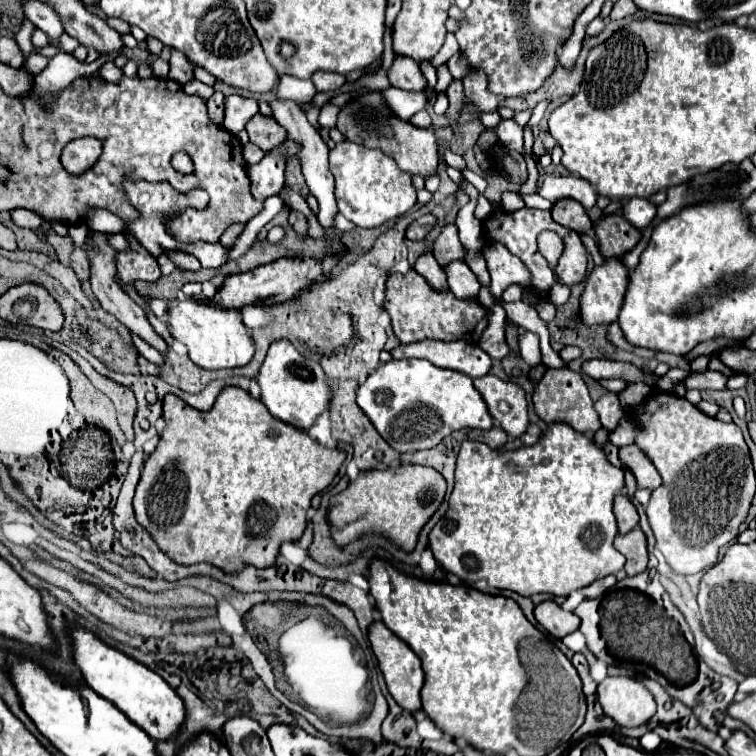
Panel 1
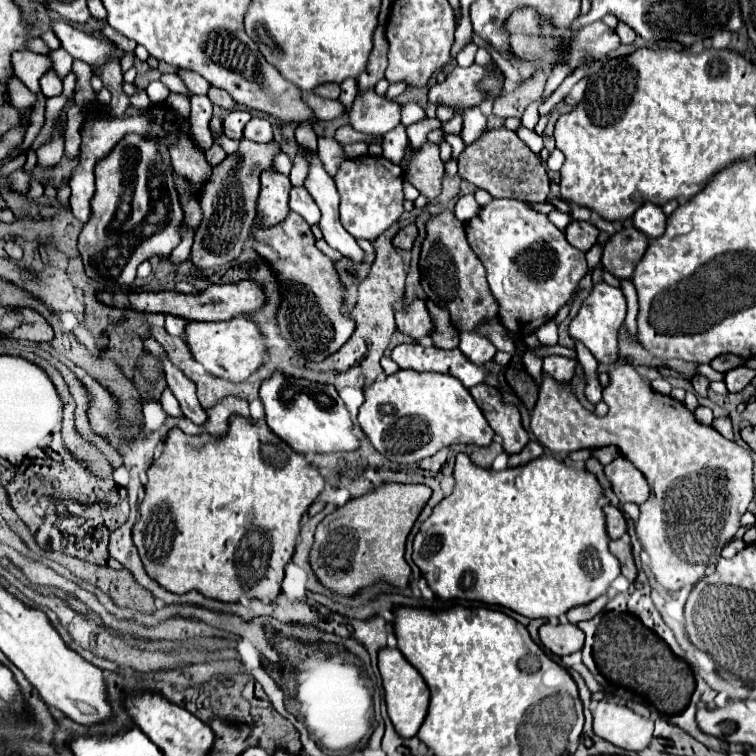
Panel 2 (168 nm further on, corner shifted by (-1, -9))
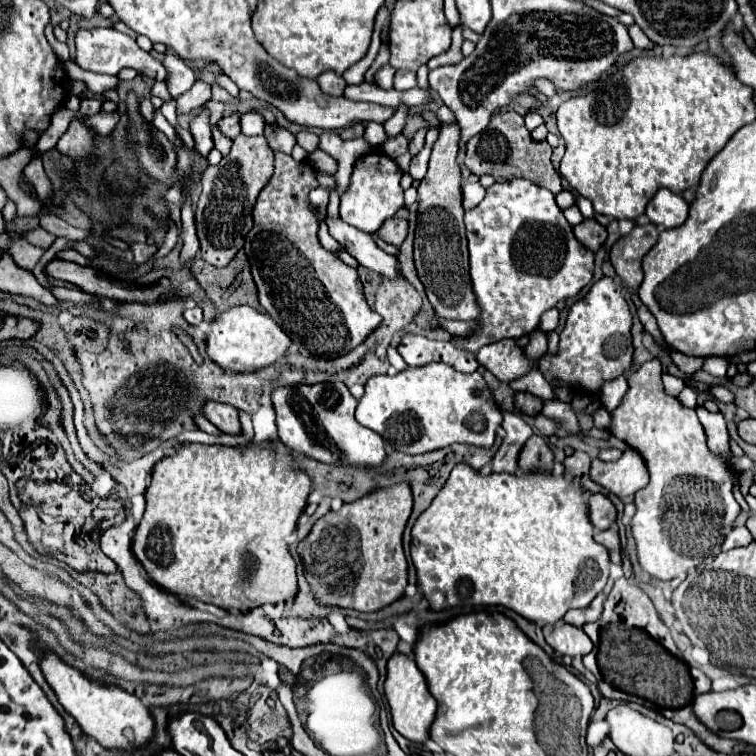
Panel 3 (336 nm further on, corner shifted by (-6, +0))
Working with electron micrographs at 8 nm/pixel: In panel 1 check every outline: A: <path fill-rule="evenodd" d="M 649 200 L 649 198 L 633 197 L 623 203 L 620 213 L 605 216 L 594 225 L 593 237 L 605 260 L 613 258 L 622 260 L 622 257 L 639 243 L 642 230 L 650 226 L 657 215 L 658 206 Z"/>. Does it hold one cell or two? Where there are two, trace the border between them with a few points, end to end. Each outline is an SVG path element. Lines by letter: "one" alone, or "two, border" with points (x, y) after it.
A: two, border (620, 213), (631, 223), (641, 230)

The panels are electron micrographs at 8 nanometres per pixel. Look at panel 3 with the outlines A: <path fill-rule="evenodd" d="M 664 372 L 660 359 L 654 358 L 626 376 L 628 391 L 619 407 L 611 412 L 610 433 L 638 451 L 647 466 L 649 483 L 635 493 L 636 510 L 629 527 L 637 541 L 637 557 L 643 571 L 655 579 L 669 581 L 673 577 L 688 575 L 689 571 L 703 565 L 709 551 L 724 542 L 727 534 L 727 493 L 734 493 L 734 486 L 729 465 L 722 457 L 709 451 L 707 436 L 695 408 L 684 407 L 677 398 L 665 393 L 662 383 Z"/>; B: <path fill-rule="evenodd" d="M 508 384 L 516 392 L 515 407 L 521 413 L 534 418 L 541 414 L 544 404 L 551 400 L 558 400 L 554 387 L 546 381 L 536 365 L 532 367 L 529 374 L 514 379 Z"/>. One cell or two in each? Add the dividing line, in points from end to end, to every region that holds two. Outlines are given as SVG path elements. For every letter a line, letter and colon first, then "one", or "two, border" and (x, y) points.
A: one
B: two, border (516, 392), (530, 392), (543, 404)

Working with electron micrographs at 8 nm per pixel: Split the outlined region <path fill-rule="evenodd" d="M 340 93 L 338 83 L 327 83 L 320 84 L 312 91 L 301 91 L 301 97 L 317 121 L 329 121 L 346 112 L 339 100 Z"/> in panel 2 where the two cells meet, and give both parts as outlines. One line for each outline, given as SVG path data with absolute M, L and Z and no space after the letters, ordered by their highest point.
M338 83L320 84L320 87L314 88L311 92L314 92L316 96L321 96L321 98L337 100L341 93L341 86Z
M301 91L301 97L303 97L303 102L310 108L310 111L314 113L317 121L333 120L346 112L343 103L340 103L339 99L321 98L321 96L316 96L311 91Z

